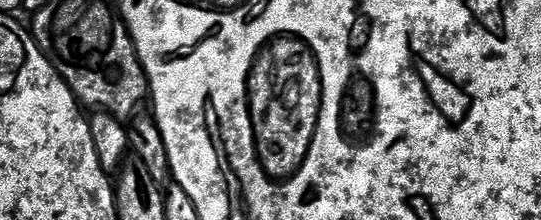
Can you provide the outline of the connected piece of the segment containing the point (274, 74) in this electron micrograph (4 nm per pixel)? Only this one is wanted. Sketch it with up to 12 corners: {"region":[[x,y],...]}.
{"region":[[270,33],[246,69],[244,149],[266,185],[314,142],[314,41]]}

